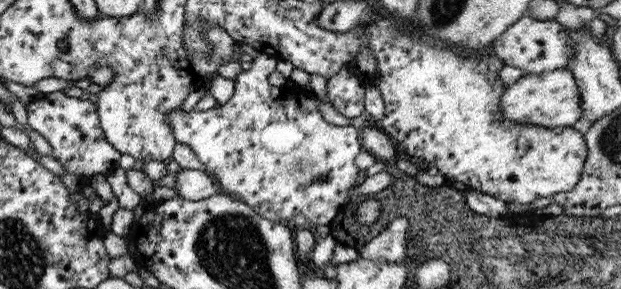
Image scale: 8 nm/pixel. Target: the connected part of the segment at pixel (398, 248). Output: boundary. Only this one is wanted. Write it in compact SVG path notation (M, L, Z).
M405 216L396 217L377 237L370 239L361 249L359 256L368 260L382 262L403 262L409 255L407 231L411 225Z

